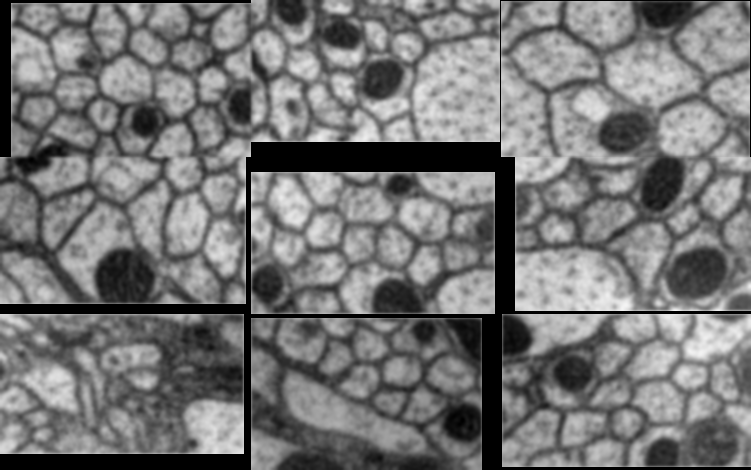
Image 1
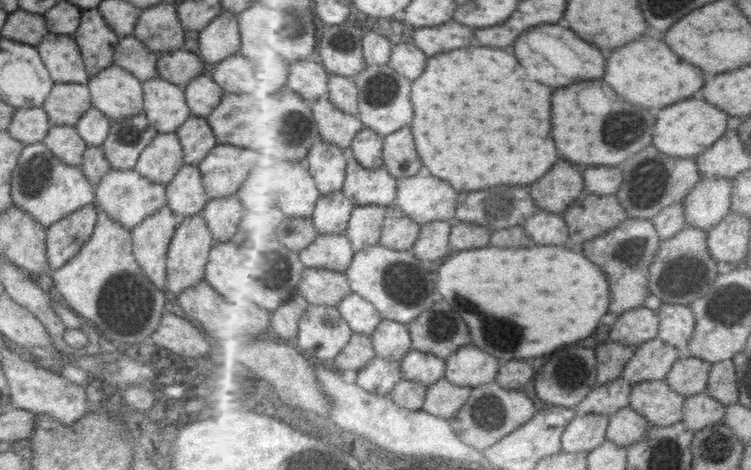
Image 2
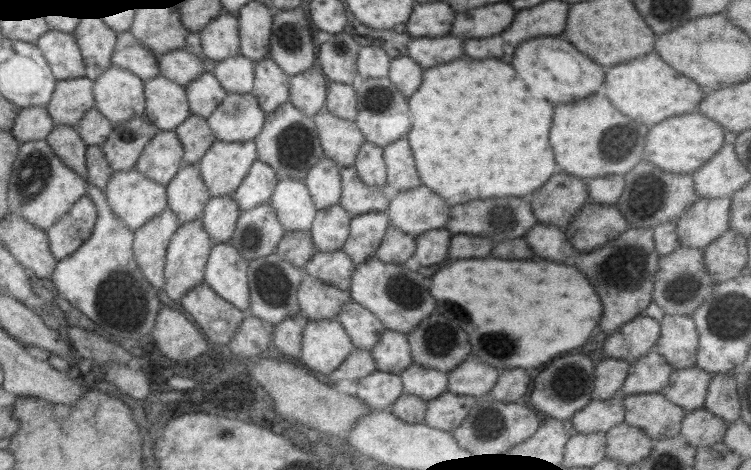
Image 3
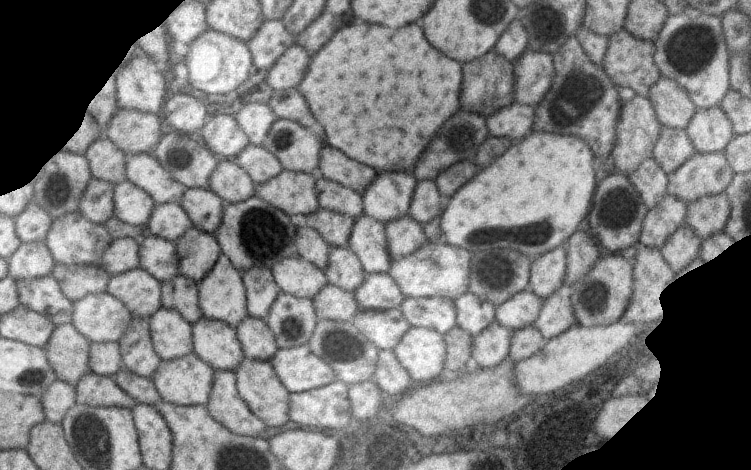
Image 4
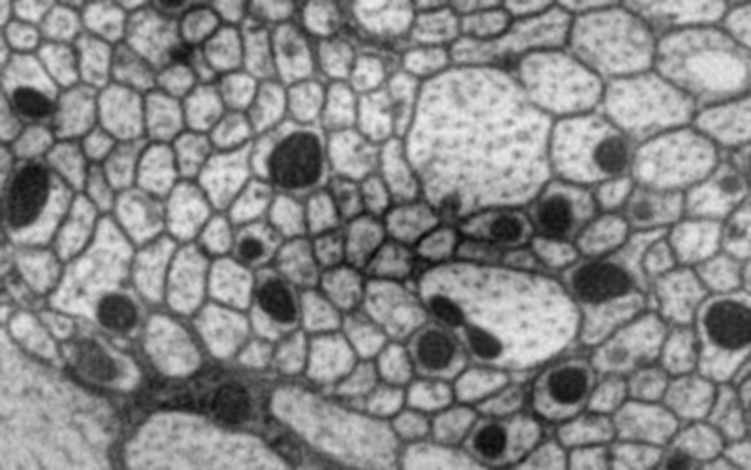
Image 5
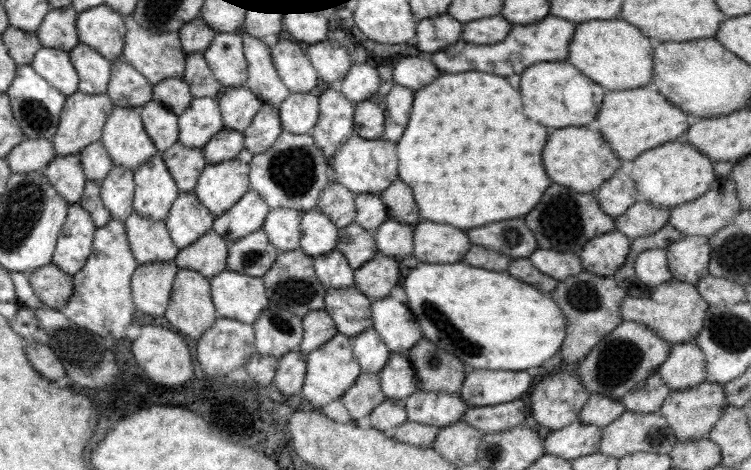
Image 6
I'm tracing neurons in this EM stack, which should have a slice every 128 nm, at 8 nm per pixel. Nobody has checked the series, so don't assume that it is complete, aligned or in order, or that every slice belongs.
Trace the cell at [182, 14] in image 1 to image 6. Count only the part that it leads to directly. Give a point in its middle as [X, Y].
[156, 57]

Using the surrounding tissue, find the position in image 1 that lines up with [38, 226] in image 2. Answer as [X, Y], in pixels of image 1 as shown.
[34, 208]

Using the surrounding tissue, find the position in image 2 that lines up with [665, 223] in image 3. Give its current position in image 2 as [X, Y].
[666, 215]

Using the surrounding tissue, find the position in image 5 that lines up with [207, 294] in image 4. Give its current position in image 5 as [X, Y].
[213, 160]

